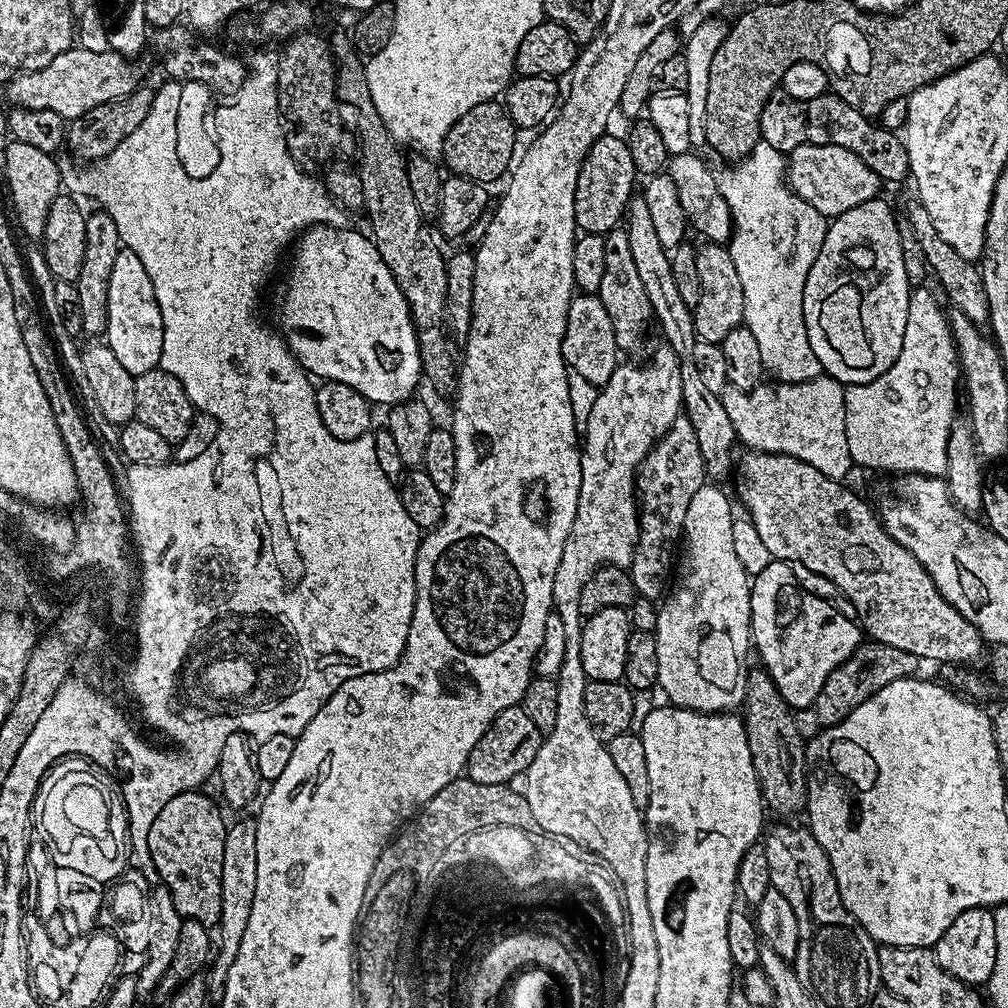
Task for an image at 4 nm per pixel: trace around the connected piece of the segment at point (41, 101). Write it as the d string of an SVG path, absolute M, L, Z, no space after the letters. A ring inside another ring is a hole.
M79 46L67 48L50 66L42 66L33 72L21 72L19 76L7 81L8 96L18 108L30 110L54 110L54 114L63 116L71 122L79 118L94 106L120 99L130 94L141 83L140 72L132 65L129 57L111 50L94 54Z

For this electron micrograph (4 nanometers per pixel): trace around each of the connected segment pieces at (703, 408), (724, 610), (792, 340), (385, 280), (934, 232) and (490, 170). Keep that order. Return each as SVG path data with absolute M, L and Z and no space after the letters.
M634 194L628 200L628 211L622 221L626 238L630 238L630 258L634 258L634 266L642 278L642 287L646 290L646 298L650 298L650 306L655 323L660 323L663 343L674 350L680 357L682 370L683 415L688 417L690 426L694 426L694 434L698 438L698 447L702 450L704 471L709 477L724 476L733 471L734 455L732 451L738 448L738 437L730 422L730 414L726 414L721 393L711 392L698 375L694 366L694 346L697 334L694 330L693 309L682 302L678 295L678 286L674 283L674 274L670 270L669 249L658 242L658 234L654 234L654 221L650 219L650 206L644 201L643 195Z
M705 482L698 490L698 494L694 494L694 498L690 498L690 506L686 509L686 522L684 523L684 535L682 537L682 556L684 552L684 561L681 564L679 561L678 564L680 581L677 582L676 589L674 589L674 584L671 591L667 593L666 599L659 605L656 613L656 630L654 633L656 645L658 646L658 678L656 682L659 691L662 690L668 695L667 703L669 705L677 708L692 708L696 712L732 712L743 705L744 695L746 694L746 678L748 677L748 669L750 667L748 652L750 656L750 645L752 644L752 611L750 610L752 590L748 571L744 569L742 562L738 562L736 530L734 519L732 520L732 504L728 501L727 494L722 489L715 488L712 484L715 483Z
M758 143L754 146L754 150L749 156L744 157L735 166L728 166L724 173L719 173L718 183L722 198L726 198L726 206L730 206L730 214L732 215L732 238L728 241L726 247L730 258L734 258L734 266L738 269L738 282L742 282L742 298L744 299L744 324L750 330L750 334L754 334L755 341L758 342L758 351L762 354L762 366L765 373L773 381L782 384L793 384L794 382L806 382L813 380L822 375L822 369L818 362L818 357L814 354L814 350L810 350L810 338L806 334L806 322L804 321L804 287L806 286L806 274L810 274L810 266L814 266L814 258L818 258L818 250L822 250L822 242L826 238L826 230L829 221L822 214L818 214L818 210L814 210L814 206L810 206L810 202L806 202L802 198L798 198L792 193L788 187L786 179L786 156L785 153L774 150L774 146L766 143Z
M314 224L299 233L296 253L288 268L288 285L280 300L278 331L304 371L313 377L346 382L346 386L354 386L354 390L377 405L403 404L422 384L418 375L418 338L408 303L401 297L402 290L393 281L394 274L390 274L382 258L377 256L375 247L349 230L346 226L330 230L329 225Z
M909 198L902 208L902 214L910 220L915 237L918 238L919 245L922 246L927 271L933 277L936 275L937 282L944 287L945 294L952 302L950 303L951 307L964 314L970 322L979 326L987 325L990 320L988 299L984 289L984 279L980 277L979 267L973 261L962 258L962 254L958 254L958 250L954 250L954 246L949 246L938 235L938 230L934 227L934 218L930 218L930 214L926 214L926 206L922 206L920 200Z
M496 100L482 102L466 110L466 114L462 114L462 118L458 118L454 126L450 126L442 149L443 167L448 167L447 171L453 176L470 178L479 184L492 186L500 175L503 177L513 167L514 157L517 155L516 132L518 126L510 118L503 103Z

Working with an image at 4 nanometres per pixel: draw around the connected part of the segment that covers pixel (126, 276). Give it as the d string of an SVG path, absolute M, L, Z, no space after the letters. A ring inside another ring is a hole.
M121 247L118 258L114 258L114 271L110 273L108 287L108 330L106 343L114 350L114 358L126 366L126 370L135 377L146 374L160 366L162 354L162 310L154 298L154 285L142 258L129 248Z

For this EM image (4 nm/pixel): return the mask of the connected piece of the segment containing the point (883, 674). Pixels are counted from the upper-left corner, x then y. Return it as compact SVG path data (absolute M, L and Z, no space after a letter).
M875 642L861 643L860 647L854 650L854 654L850 654L850 658L846 658L846 662L842 662L842 666L833 670L826 682L822 682L814 705L817 725L827 726L842 722L842 718L846 718L855 708L862 706L862 702L866 702L866 698L882 690L882 686L895 680L915 677L916 664L918 665L918 657L906 654L906 650L897 650L895 646Z

